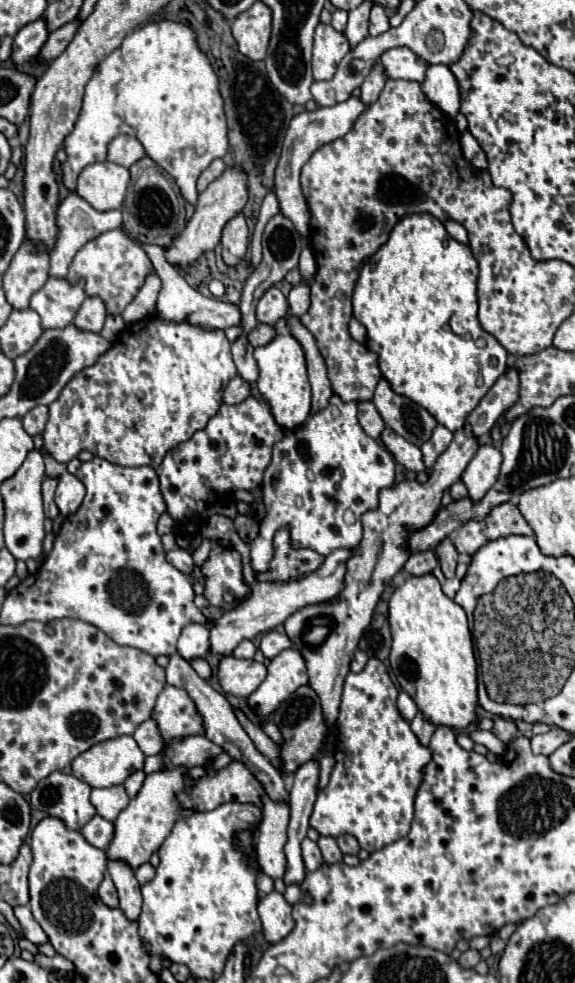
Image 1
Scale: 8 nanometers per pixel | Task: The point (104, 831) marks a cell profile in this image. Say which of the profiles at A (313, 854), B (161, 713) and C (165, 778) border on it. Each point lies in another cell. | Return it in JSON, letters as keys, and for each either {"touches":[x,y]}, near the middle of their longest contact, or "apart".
{"A":"apart","B":"apart","C":{"touches":[112,836]}}

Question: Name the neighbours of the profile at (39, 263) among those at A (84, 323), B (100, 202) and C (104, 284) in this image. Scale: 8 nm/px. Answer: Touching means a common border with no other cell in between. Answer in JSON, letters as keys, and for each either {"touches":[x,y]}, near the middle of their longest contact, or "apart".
{"A":"apart","B":"apart","C":"apart"}

